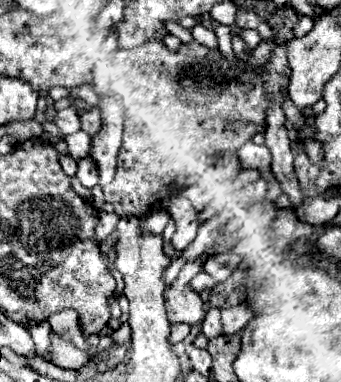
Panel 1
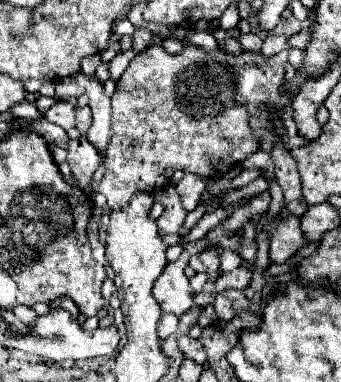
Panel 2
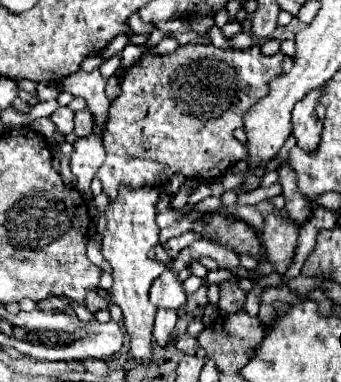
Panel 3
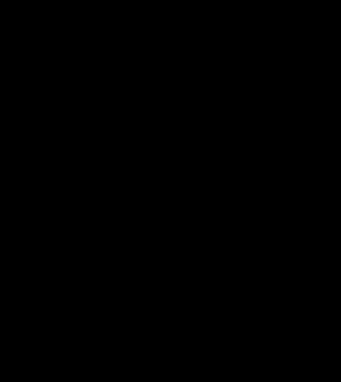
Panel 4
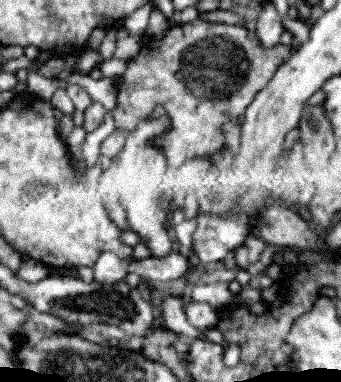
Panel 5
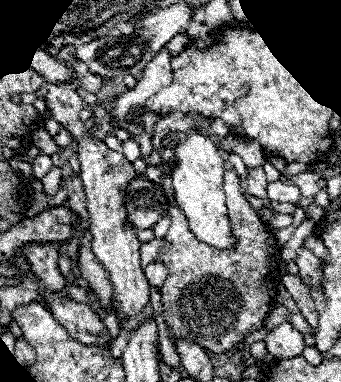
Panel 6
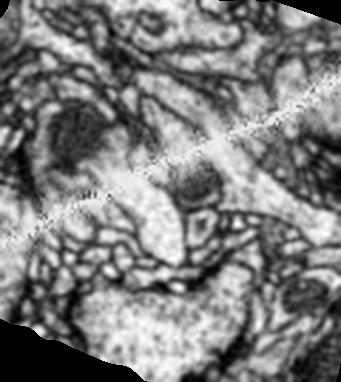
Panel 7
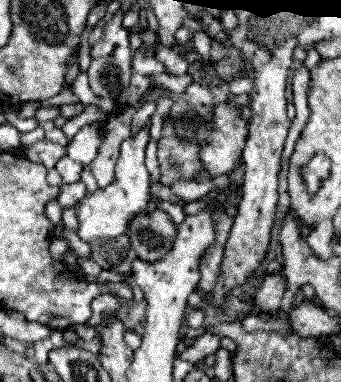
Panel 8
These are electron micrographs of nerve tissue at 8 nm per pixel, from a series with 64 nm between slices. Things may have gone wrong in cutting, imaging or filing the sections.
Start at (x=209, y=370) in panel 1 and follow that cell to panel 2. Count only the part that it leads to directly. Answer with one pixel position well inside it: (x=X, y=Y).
(x=193, y=349)

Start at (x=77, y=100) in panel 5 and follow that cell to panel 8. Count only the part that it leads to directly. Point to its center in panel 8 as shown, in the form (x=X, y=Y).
(x=71, y=172)

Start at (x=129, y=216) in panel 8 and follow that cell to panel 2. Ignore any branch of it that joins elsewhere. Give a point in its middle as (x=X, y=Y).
(x=135, y=251)

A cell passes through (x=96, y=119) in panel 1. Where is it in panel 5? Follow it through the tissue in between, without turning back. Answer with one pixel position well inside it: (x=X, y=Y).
(x=93, y=115)

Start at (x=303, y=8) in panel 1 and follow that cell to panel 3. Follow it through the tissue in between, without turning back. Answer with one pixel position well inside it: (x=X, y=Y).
(x=288, y=5)

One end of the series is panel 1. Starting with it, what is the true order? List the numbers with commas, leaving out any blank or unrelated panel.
1, 2, 3, 5, 6, 7, 8

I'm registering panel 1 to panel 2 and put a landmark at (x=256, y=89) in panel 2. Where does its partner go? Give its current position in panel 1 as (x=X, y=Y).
(x=250, y=80)

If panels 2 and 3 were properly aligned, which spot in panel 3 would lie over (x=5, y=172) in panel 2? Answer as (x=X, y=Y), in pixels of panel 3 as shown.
(x=5, y=172)

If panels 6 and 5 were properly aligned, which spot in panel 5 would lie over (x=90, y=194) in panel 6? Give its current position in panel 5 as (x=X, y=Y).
(x=241, y=230)

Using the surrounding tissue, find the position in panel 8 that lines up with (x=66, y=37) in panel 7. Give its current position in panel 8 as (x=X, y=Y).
(x=282, y=92)

